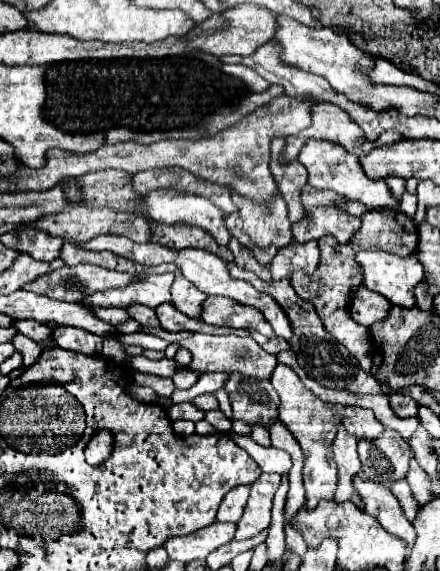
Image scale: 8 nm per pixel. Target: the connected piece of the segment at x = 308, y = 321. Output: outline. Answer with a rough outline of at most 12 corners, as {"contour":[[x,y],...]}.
{"contour":[[230,265],[268,293],[292,325],[298,365],[326,389],[384,393],[344,345],[326,333],[314,305],[288,279],[266,283]]}

